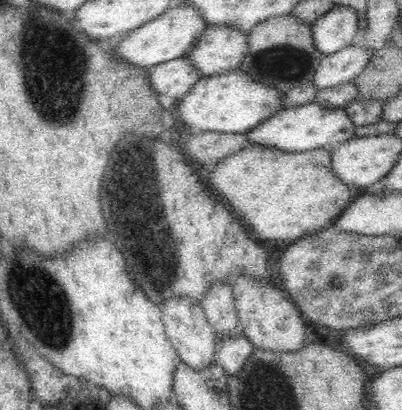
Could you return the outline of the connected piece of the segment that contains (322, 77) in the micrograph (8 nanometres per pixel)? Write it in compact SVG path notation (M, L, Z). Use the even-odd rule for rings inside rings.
M353 43L341 51L323 56L312 77L315 90L318 92L352 82L363 71L372 53L370 49Z

